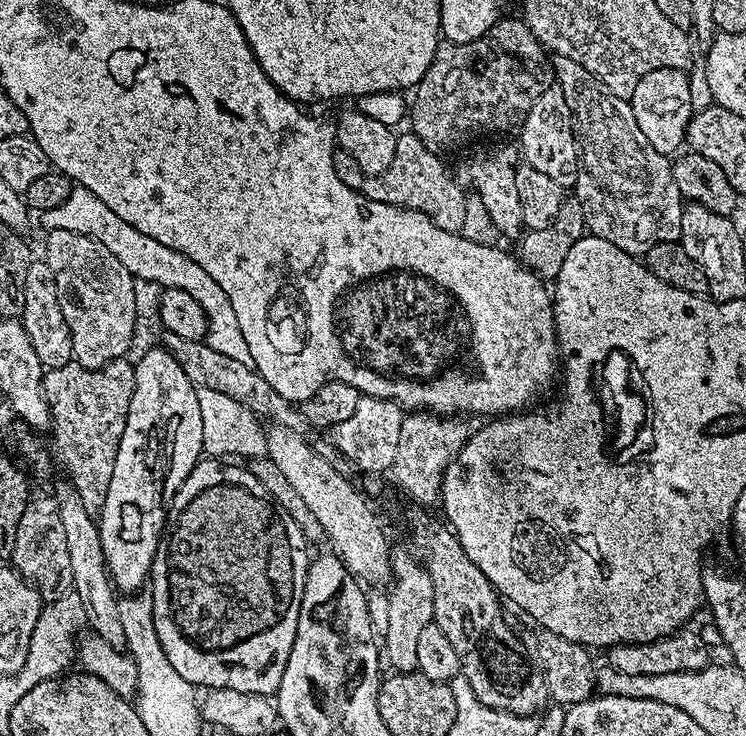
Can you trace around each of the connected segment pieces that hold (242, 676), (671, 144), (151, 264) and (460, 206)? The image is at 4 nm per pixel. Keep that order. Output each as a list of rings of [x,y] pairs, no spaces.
[[[216,458],[201,459],[199,464],[190,470],[186,482],[173,494],[172,503],[168,505],[168,518],[164,521],[164,531],[160,534],[160,545],[156,547],[156,561],[152,563],[150,576],[150,599],[153,606],[153,624],[157,631],[158,641],[162,644],[166,658],[170,658],[170,666],[186,678],[194,686],[205,684],[205,689],[229,688],[242,690],[250,694],[272,696],[280,689],[282,674],[286,670],[286,662],[290,658],[290,650],[294,646],[294,638],[298,630],[298,614],[302,602],[302,590],[306,582],[310,563],[310,545],[304,539],[302,530],[290,518],[286,510],[276,504],[265,486],[248,472],[247,467],[235,468],[235,463],[221,462]]]
[[[678,68],[650,70],[641,78],[638,86],[634,86],[634,94],[630,97],[638,130],[646,134],[646,142],[650,142],[650,146],[654,146],[654,150],[658,150],[658,154],[663,156],[671,157],[679,153],[686,144],[688,124],[694,111],[692,84],[688,81],[688,74],[687,71]]]
[[[79,186],[73,187],[67,202],[67,212],[68,217],[62,220],[63,228],[74,230],[78,234],[86,234],[102,242],[102,246],[106,246],[106,250],[110,250],[110,254],[114,254],[114,258],[122,262],[122,266],[129,268],[133,277],[141,276],[156,280],[161,286],[177,288],[182,287],[184,280],[192,281],[192,270],[197,267],[195,262],[185,260],[182,254],[170,250],[170,246],[162,246],[162,242],[154,242],[154,238],[142,234],[142,230],[138,230],[130,222],[114,214],[110,206],[98,203],[95,194],[90,190]]]
[[[410,130],[401,131],[397,135],[397,145],[390,166],[377,176],[365,176],[359,191],[364,197],[374,202],[386,202],[390,206],[409,208],[415,212],[426,214],[434,226],[447,232],[459,234],[466,215],[466,192],[456,185],[455,180],[444,169],[439,155],[429,148]]]

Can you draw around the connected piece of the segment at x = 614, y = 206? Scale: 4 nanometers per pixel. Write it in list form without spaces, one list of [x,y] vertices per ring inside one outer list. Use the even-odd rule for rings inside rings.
[[[580,160],[575,192],[580,212],[584,215],[584,224],[588,227],[585,229],[591,235],[606,238],[606,242],[614,242],[614,246],[618,246],[621,252],[640,258],[650,250],[650,246],[658,246],[658,242],[677,242],[680,239],[685,201],[681,196],[656,196],[654,182],[648,182],[648,178],[642,190],[614,190],[592,176],[586,160]],[[583,174],[590,174],[590,178]]]

